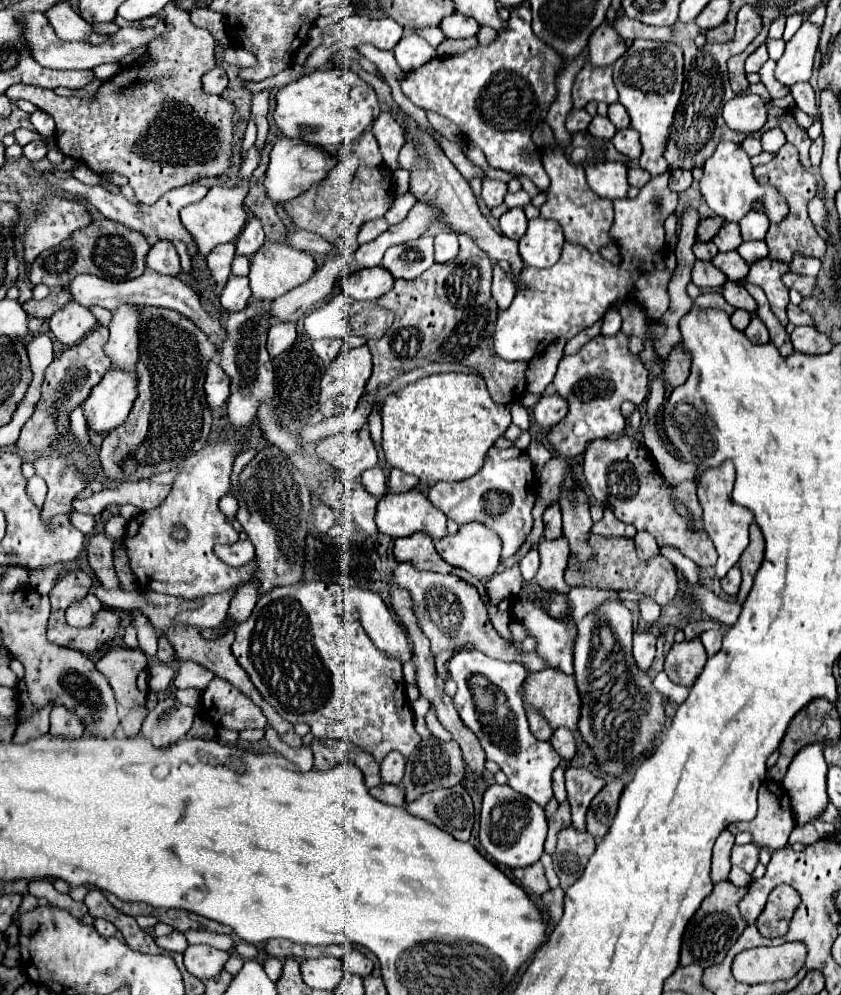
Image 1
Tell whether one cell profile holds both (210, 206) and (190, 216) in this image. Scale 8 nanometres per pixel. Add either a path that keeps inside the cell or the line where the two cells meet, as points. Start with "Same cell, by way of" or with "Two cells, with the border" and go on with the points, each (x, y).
Same cell, by way of (200, 210)

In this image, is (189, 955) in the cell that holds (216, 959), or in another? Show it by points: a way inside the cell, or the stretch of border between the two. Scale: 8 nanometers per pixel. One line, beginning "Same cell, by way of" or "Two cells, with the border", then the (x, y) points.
Same cell, by way of (203, 957)

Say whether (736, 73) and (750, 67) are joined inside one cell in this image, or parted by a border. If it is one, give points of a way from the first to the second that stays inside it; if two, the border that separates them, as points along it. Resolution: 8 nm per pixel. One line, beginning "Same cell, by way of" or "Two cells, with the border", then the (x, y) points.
Two cells, with the border (746, 74), (744, 64), (747, 60), (747, 57), (749, 57), (749, 55), (752, 55), (761, 45), (766, 44)

